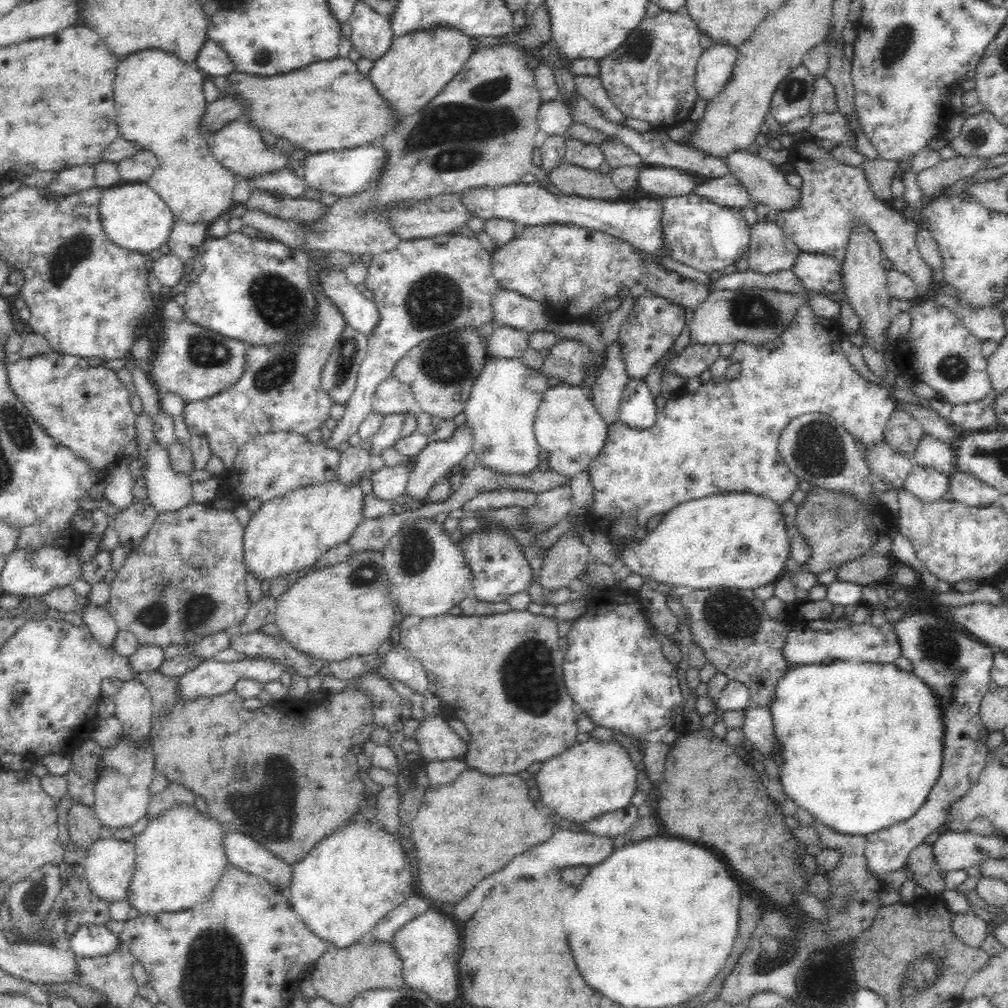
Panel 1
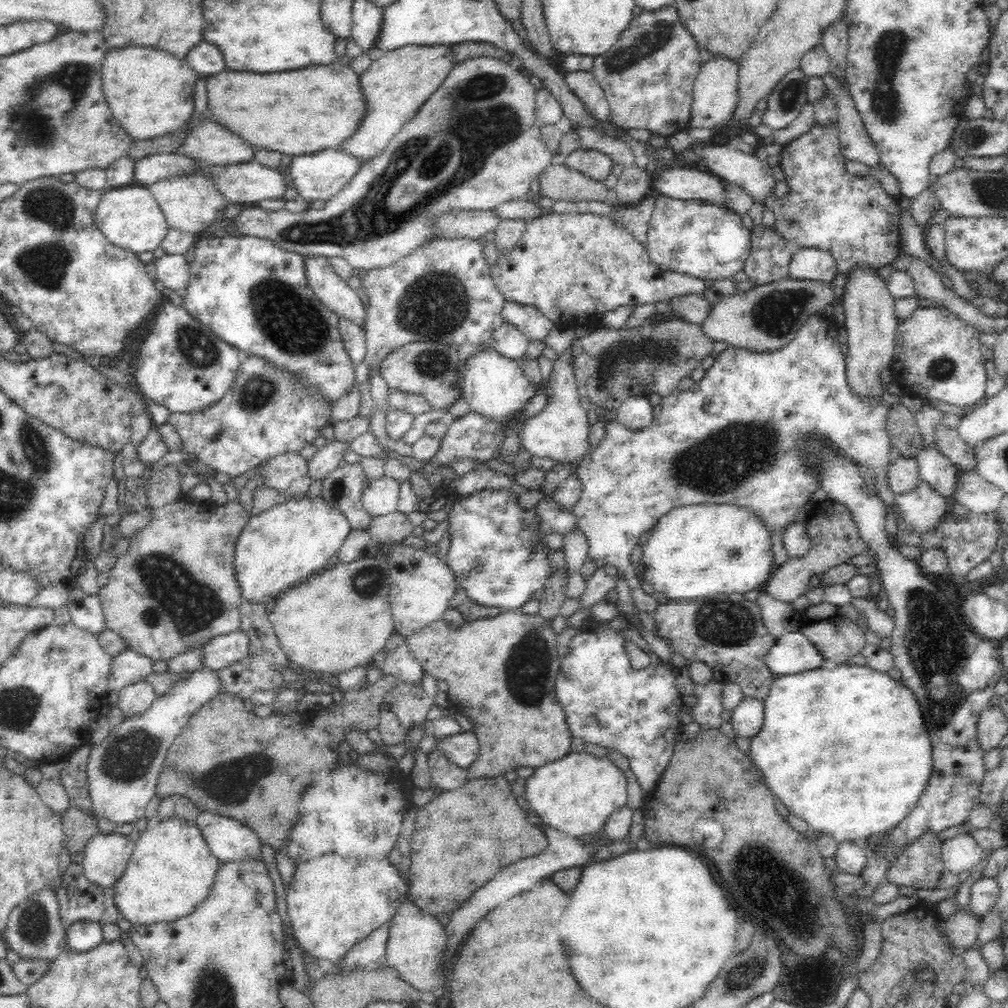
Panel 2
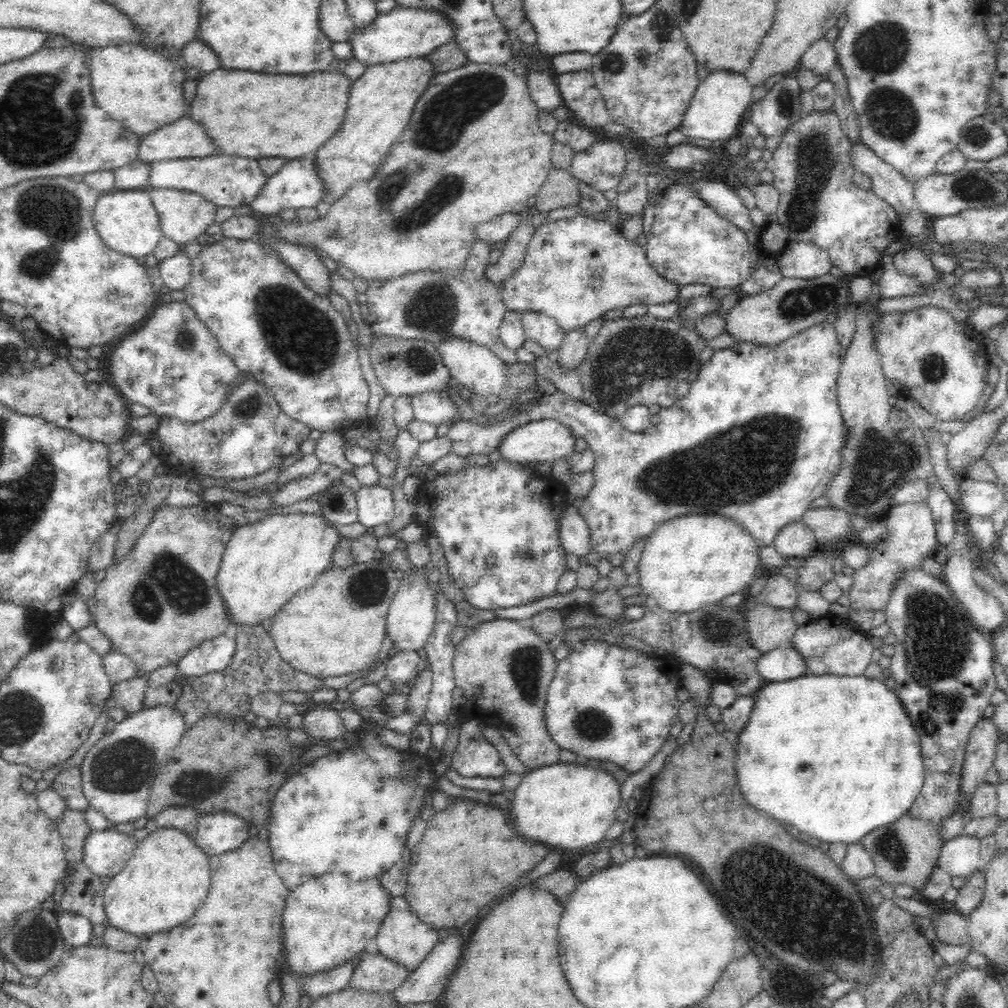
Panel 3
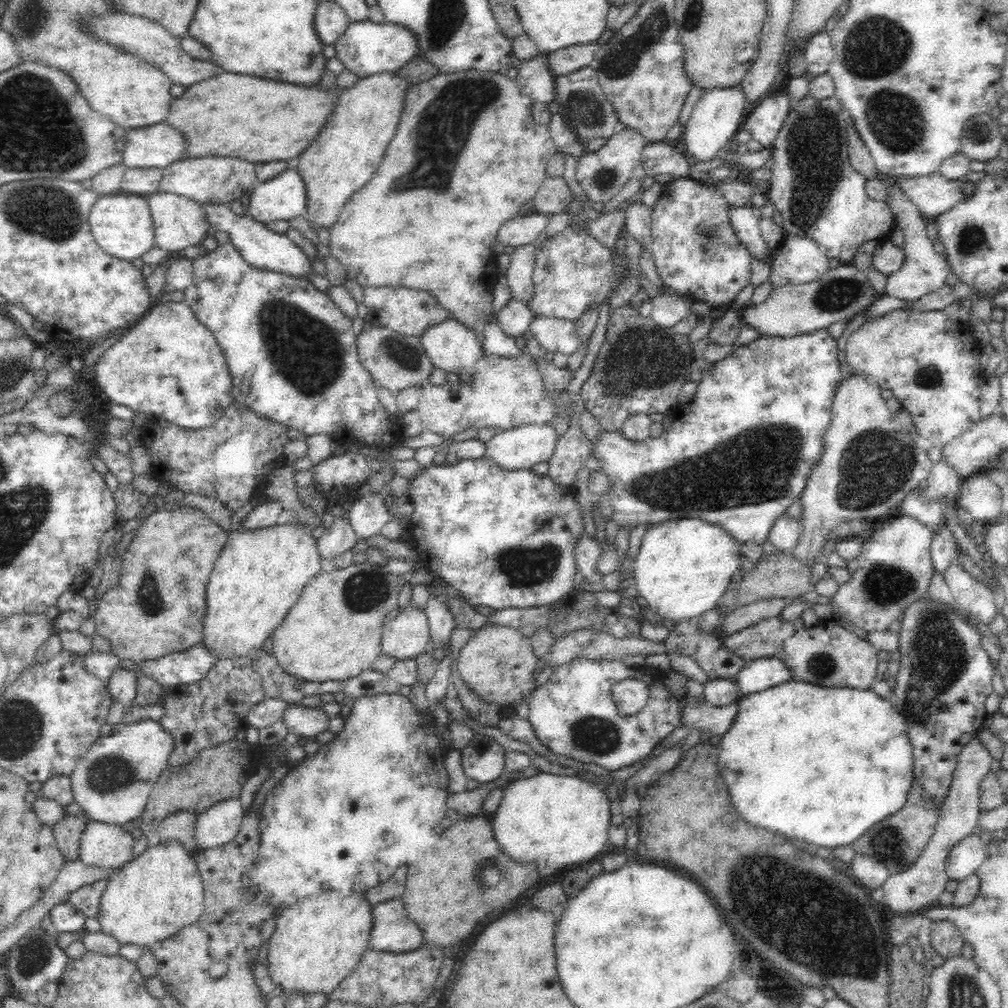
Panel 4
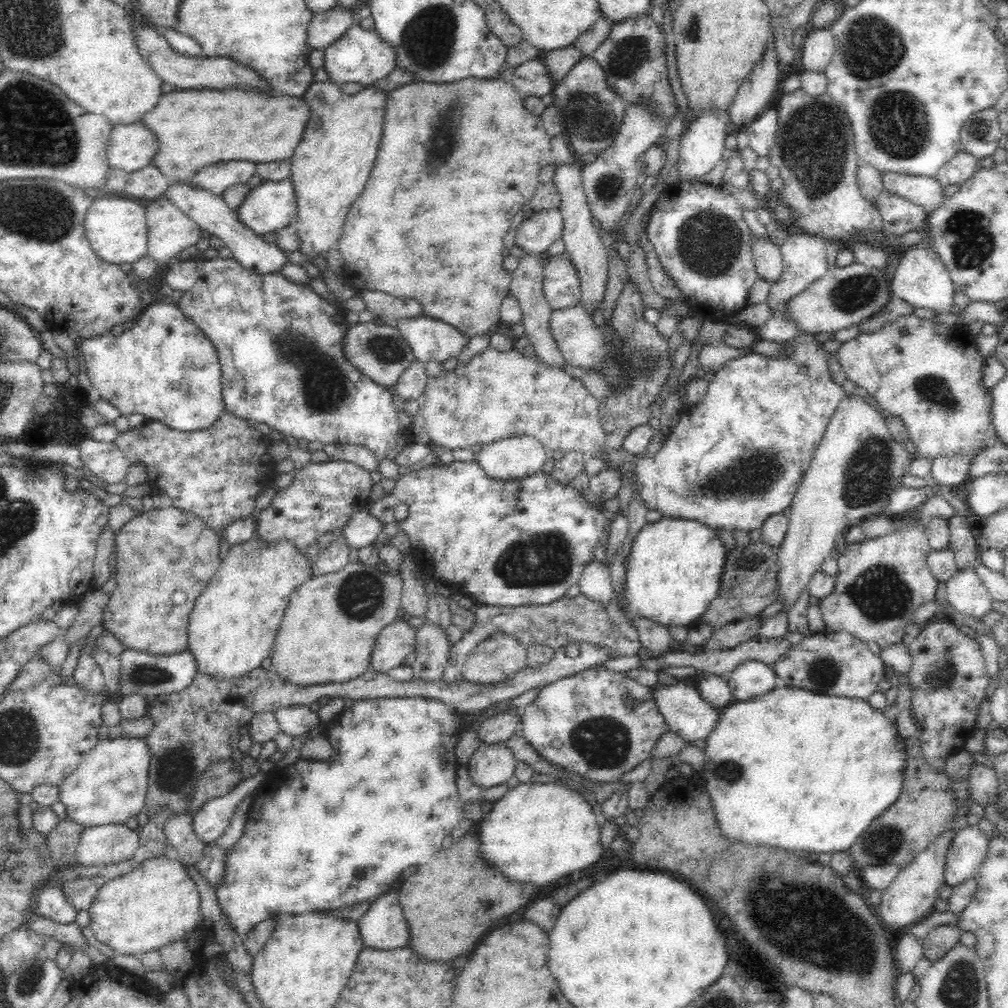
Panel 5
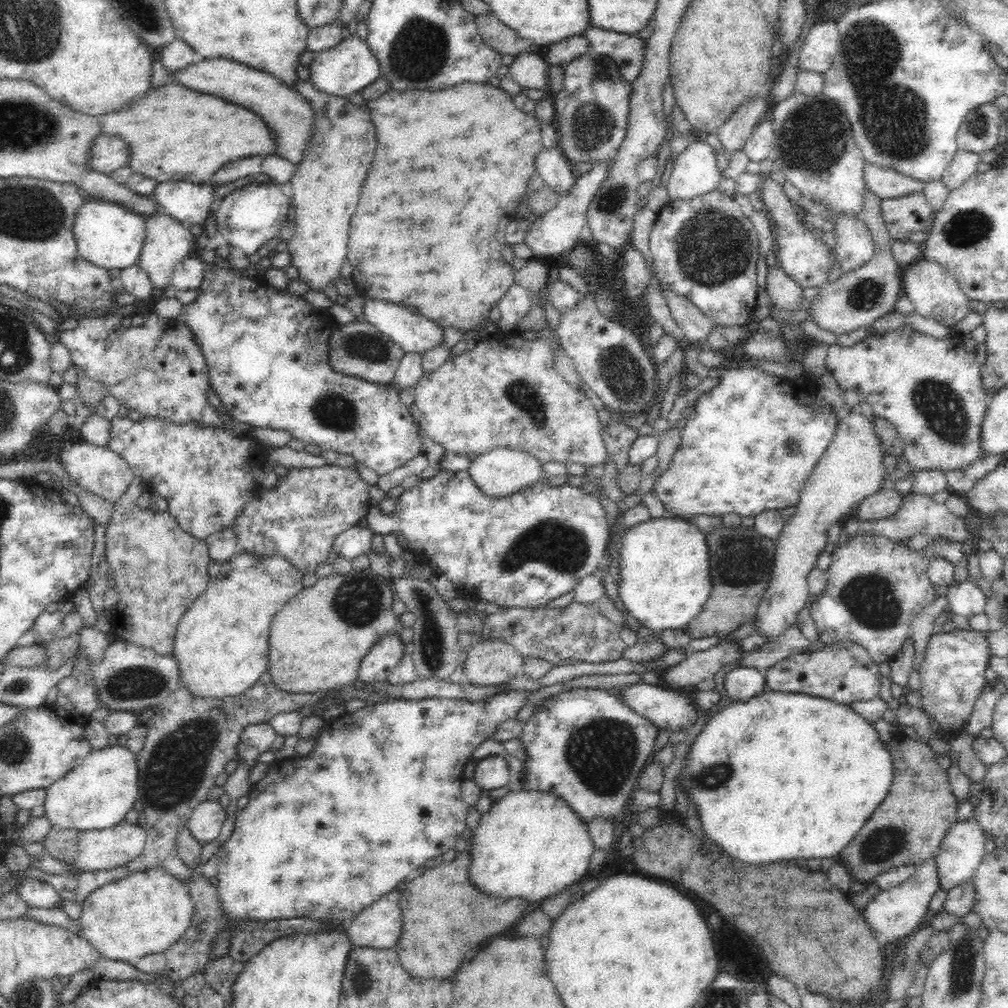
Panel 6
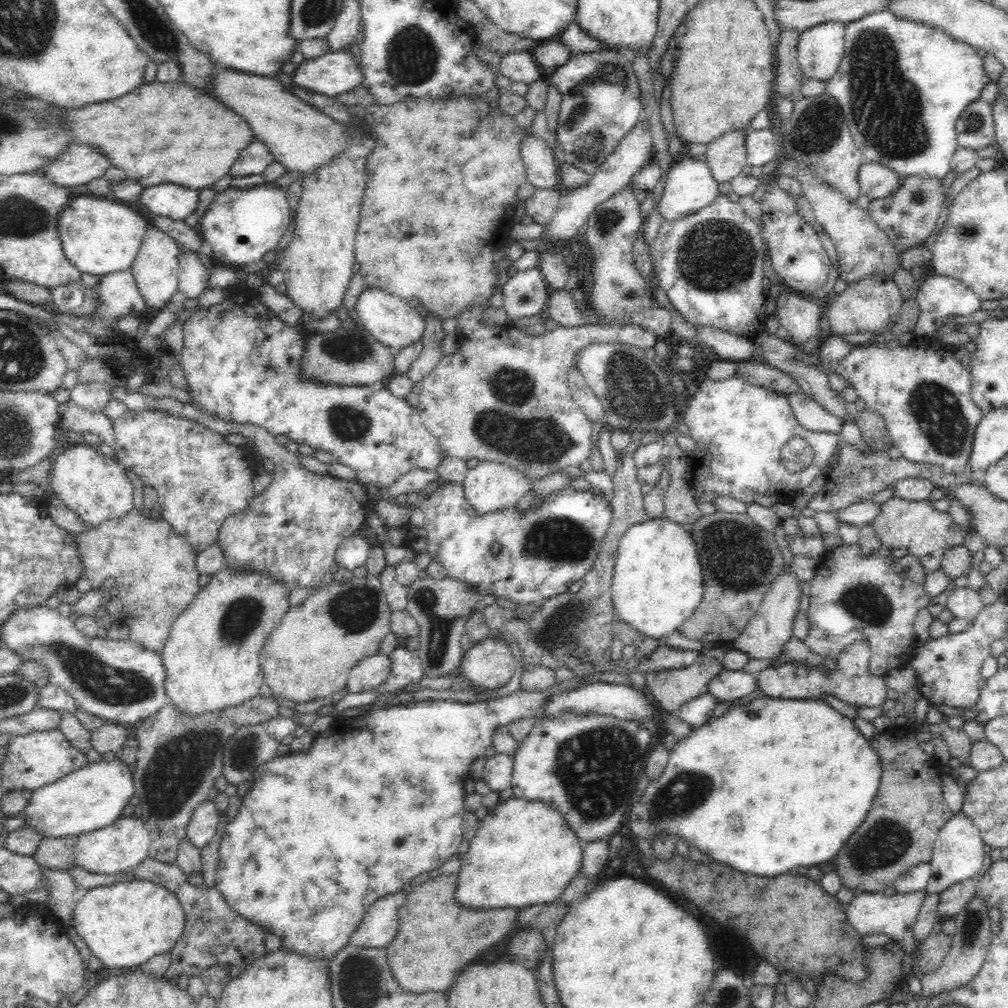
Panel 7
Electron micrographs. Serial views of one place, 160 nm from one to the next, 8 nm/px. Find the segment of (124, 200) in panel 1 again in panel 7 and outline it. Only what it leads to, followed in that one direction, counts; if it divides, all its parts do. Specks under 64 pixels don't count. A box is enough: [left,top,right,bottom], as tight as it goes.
[58,197,150,276]

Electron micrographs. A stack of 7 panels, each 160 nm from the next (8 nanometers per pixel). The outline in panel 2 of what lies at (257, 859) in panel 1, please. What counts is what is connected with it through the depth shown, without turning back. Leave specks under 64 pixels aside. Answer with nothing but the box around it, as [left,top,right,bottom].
[195,811,261,863]

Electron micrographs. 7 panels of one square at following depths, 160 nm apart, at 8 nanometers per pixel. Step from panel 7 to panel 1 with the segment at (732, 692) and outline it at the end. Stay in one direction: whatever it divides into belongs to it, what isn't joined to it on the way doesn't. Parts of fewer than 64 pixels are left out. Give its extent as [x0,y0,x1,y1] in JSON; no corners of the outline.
[784,618,900,666]

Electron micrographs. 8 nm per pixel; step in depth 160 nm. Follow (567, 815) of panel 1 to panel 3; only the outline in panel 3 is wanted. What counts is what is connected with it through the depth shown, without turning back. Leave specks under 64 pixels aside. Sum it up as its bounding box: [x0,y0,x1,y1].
[507,763,624,858]

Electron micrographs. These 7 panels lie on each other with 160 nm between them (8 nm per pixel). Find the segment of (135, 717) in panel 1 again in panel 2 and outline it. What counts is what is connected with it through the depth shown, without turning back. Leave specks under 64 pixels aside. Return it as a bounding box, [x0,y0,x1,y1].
[117,680,156,717]

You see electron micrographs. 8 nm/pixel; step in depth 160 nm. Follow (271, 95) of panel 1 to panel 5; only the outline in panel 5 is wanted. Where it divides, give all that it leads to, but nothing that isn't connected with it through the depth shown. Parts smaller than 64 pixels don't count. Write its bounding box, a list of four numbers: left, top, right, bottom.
[140,90,310,182]

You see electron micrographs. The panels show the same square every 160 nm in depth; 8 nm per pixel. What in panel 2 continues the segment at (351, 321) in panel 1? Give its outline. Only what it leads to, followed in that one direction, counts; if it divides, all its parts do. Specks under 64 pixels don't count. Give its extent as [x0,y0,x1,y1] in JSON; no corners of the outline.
[304,256,366,324]

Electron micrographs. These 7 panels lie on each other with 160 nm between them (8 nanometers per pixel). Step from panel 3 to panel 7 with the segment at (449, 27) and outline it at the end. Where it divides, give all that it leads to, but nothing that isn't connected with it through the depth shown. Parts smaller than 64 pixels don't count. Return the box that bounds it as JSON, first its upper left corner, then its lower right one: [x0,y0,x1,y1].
[290,50,363,97]

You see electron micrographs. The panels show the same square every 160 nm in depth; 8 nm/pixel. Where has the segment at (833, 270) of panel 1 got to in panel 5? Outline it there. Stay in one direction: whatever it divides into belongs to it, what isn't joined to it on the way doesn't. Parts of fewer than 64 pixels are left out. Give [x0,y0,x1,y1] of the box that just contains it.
[767,234,830,310]

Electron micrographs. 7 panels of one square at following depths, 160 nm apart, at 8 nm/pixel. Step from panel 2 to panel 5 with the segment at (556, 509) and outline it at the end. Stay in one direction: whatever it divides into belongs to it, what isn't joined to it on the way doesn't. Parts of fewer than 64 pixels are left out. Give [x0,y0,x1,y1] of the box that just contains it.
[579,559,614,608]

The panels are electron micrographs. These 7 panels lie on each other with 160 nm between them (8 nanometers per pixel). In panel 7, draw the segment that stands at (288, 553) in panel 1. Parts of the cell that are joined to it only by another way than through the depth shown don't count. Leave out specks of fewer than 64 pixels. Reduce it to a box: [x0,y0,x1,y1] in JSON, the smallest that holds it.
[160,568,289,717]

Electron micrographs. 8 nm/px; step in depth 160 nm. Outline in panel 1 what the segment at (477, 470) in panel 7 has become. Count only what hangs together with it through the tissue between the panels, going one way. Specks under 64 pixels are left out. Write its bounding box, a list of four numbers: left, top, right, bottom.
[533,381,609,480]

